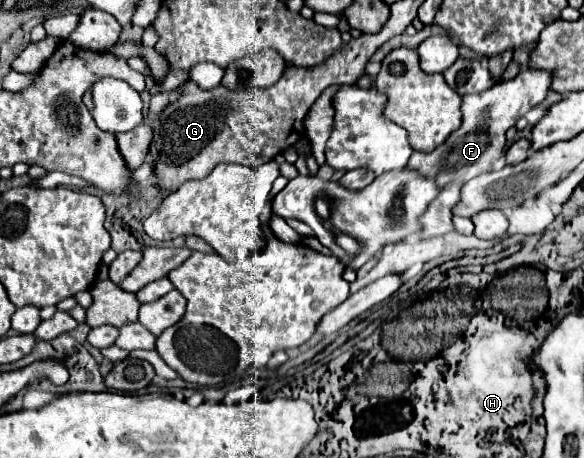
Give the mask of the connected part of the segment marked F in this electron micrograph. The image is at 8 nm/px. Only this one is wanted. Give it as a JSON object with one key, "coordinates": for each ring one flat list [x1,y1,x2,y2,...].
{"coordinates":[[529,70,519,72,511,82,495,84,493,88,477,94,463,96,463,124,433,152,413,152,407,168,419,172,425,178,433,178,439,188,461,178,463,182,489,170,489,164,505,152,505,132,515,126,515,122,525,116,527,110,541,104,551,86,551,72]]}

